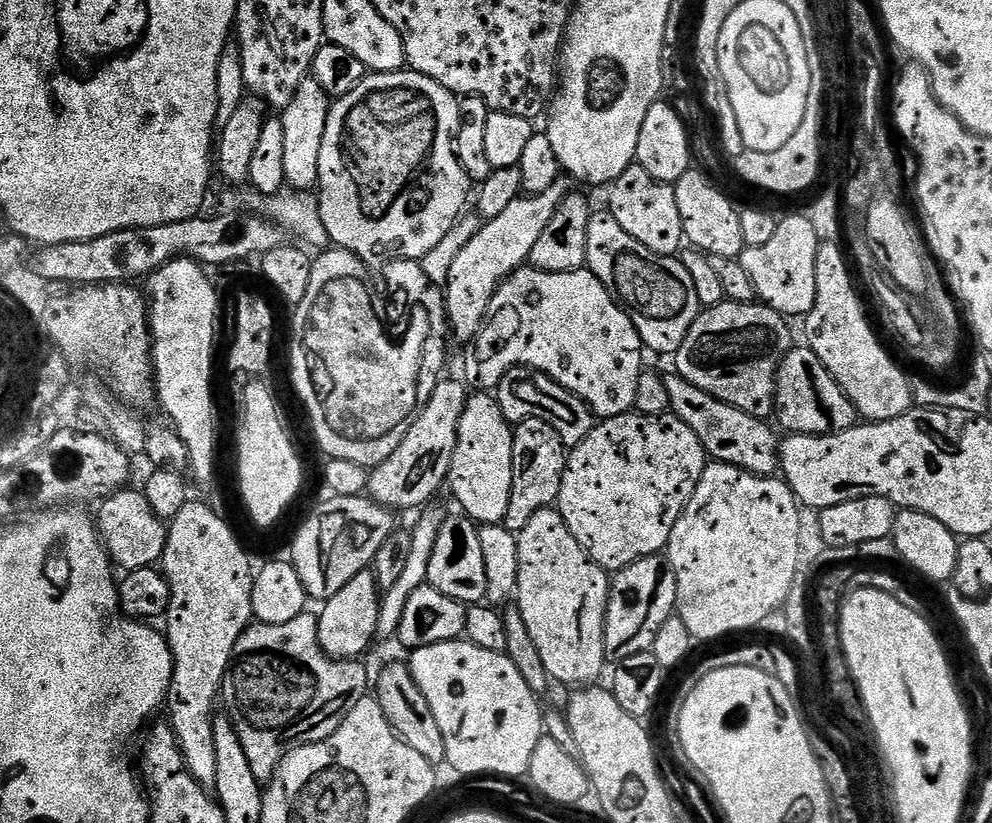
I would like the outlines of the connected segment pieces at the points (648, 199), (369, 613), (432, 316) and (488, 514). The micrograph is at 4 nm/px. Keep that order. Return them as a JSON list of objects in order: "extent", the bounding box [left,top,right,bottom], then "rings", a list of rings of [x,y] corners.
[{"extent":[607,162,685,256],"rings":[[[634,162],[611,184],[609,192],[612,193],[608,196],[607,211],[618,218],[618,226],[622,226],[630,238],[642,242],[642,246],[654,250],[654,254],[676,256],[681,251],[680,244],[685,243],[684,227],[673,185],[655,181],[640,164]]]},{"extent":[318,570,382,660],"rings":[[[372,570],[354,574],[334,598],[323,601],[321,612],[318,612],[318,642],[324,653],[333,660],[354,660],[363,657],[363,652],[377,639],[378,610],[382,591],[376,585]]]},{"extent":[292,247,447,470],"rings":[[[333,247],[332,252],[328,251],[321,251],[313,259],[306,298],[302,298],[293,311],[296,313],[292,316],[292,384],[308,411],[312,432],[325,457],[358,462],[358,466],[371,470],[386,462],[386,458],[398,450],[398,442],[402,442],[410,421],[418,411],[418,402],[423,405],[430,400],[434,386],[445,373],[447,312],[444,304],[420,304],[424,310],[414,312],[410,336],[406,338],[404,348],[394,348],[384,340],[370,312],[374,306],[368,300],[372,292],[364,294],[364,290],[374,290],[368,265],[343,248]]]},{"extent":[446,390,514,524],"rings":[[[476,390],[468,397],[462,416],[458,422],[454,458],[446,481],[452,487],[452,496],[460,503],[459,511],[468,519],[482,524],[503,524],[506,506],[510,506],[510,486],[514,482],[514,446],[512,445],[513,425],[502,414],[495,395],[484,390]]]}]

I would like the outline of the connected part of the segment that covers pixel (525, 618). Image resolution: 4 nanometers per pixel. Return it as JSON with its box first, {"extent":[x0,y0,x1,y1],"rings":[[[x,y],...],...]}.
{"extent":[514,507,609,686],"rings":[[[555,507],[543,508],[526,522],[526,526],[516,537],[518,542],[518,586],[514,604],[520,607],[520,620],[536,647],[540,664],[560,684],[572,686],[592,686],[604,672],[604,627],[606,626],[606,606],[608,605],[609,573],[598,567],[578,546],[574,534],[566,526]]]}

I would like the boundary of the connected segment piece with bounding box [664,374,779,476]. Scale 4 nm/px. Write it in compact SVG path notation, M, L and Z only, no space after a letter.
M678 374L667 375L664 379L669 409L678 419L686 422L690 430L698 435L705 453L715 461L732 464L756 475L773 475L778 468L778 438L765 421L758 420L744 411L722 403L705 391L689 384Z

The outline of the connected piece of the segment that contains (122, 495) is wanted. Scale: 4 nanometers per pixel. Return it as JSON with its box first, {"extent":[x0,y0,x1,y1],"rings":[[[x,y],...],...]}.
{"extent":[94,490,168,573],"rings":[[[121,490],[108,497],[99,505],[100,513],[95,513],[94,523],[100,534],[100,541],[108,551],[108,559],[117,569],[124,568],[125,573],[139,568],[159,565],[164,559],[168,524],[146,502],[143,491],[128,492]]]}

